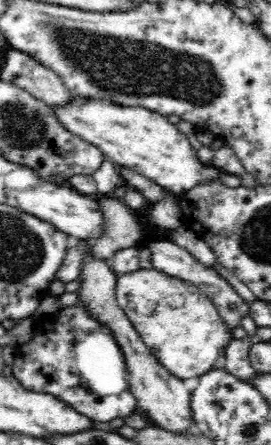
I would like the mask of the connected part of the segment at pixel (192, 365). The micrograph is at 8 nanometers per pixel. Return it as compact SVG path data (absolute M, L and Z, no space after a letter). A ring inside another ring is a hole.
M154 268L140 269L117 278L118 306L142 336L144 344L172 375L184 380L211 370L220 352L233 339L231 329L219 316L216 305L192 283Z

